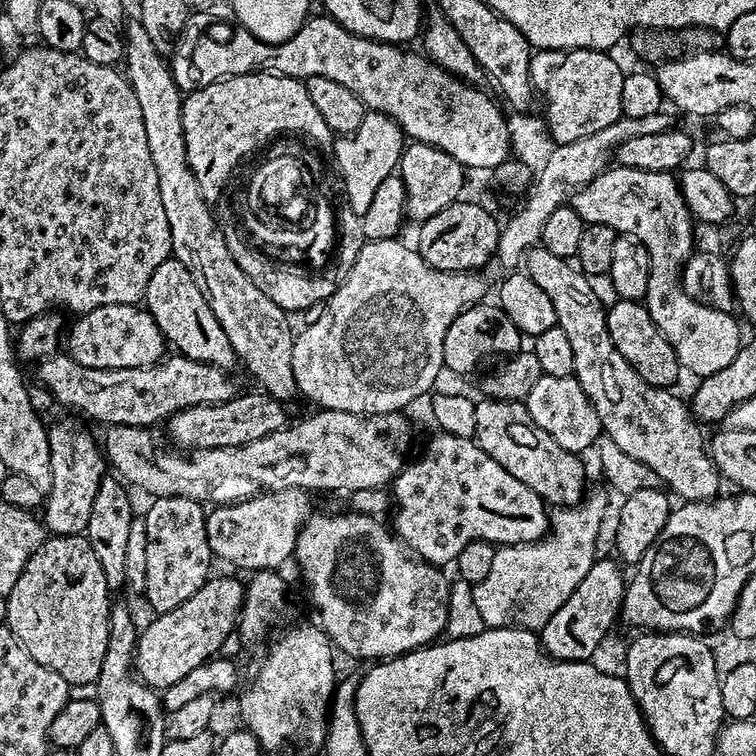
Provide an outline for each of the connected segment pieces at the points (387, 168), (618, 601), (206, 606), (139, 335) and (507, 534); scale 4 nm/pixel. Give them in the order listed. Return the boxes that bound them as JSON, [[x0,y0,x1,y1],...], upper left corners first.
[[335,110,405,216],[539,559,626,662],[135,576,245,690],[66,304,166,368],[390,431,550,566]]

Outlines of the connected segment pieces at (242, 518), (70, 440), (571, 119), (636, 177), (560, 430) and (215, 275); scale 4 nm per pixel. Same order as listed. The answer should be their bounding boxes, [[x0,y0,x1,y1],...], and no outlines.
[[206,488,313,574],[42,424,106,536],[542,48,625,144],[570,166,742,378],[526,375,602,453],[122,18,298,402]]

